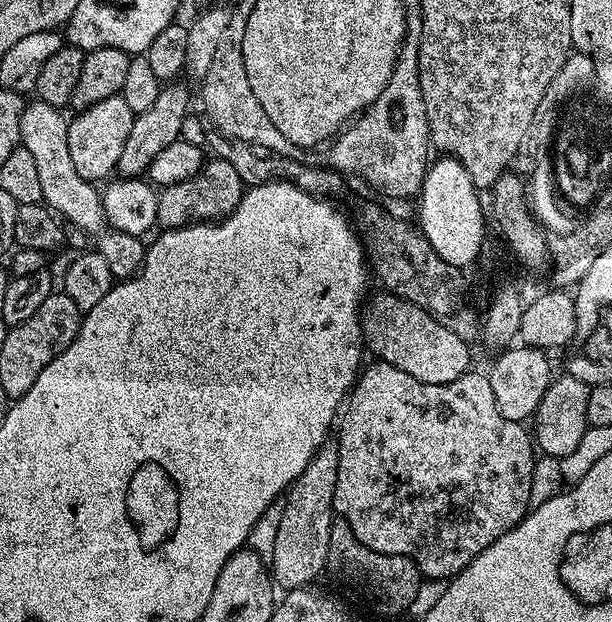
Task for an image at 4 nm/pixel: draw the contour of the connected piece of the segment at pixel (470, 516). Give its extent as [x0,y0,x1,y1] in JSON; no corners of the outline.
[333,360,535,579]

